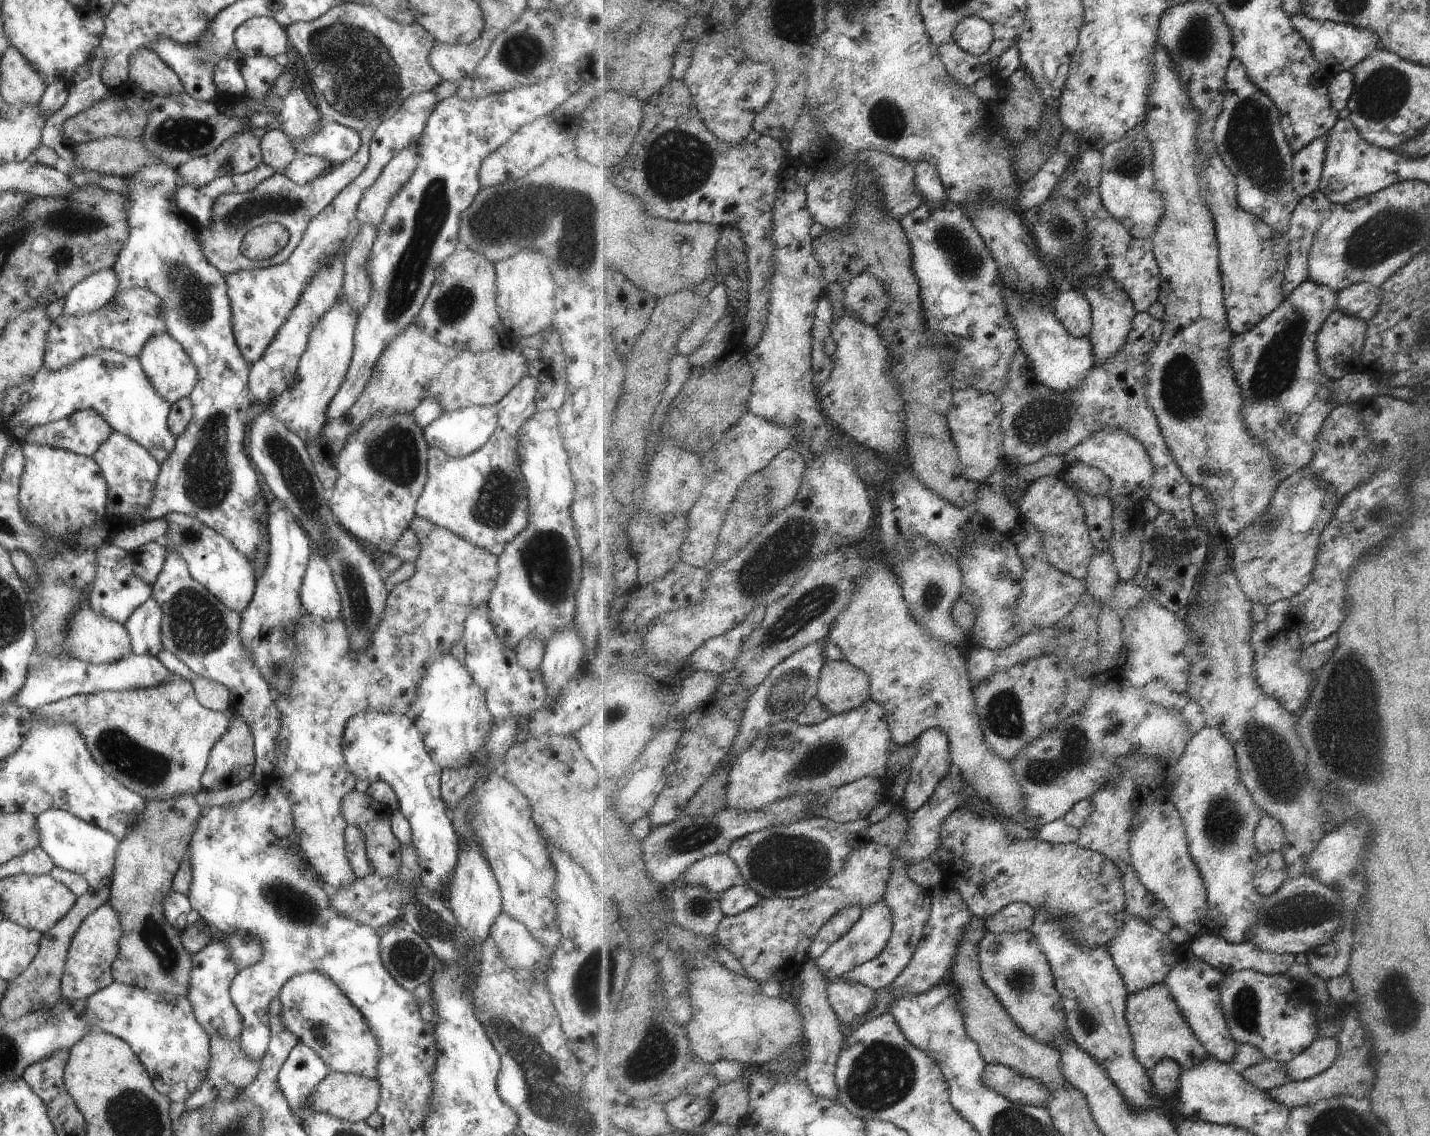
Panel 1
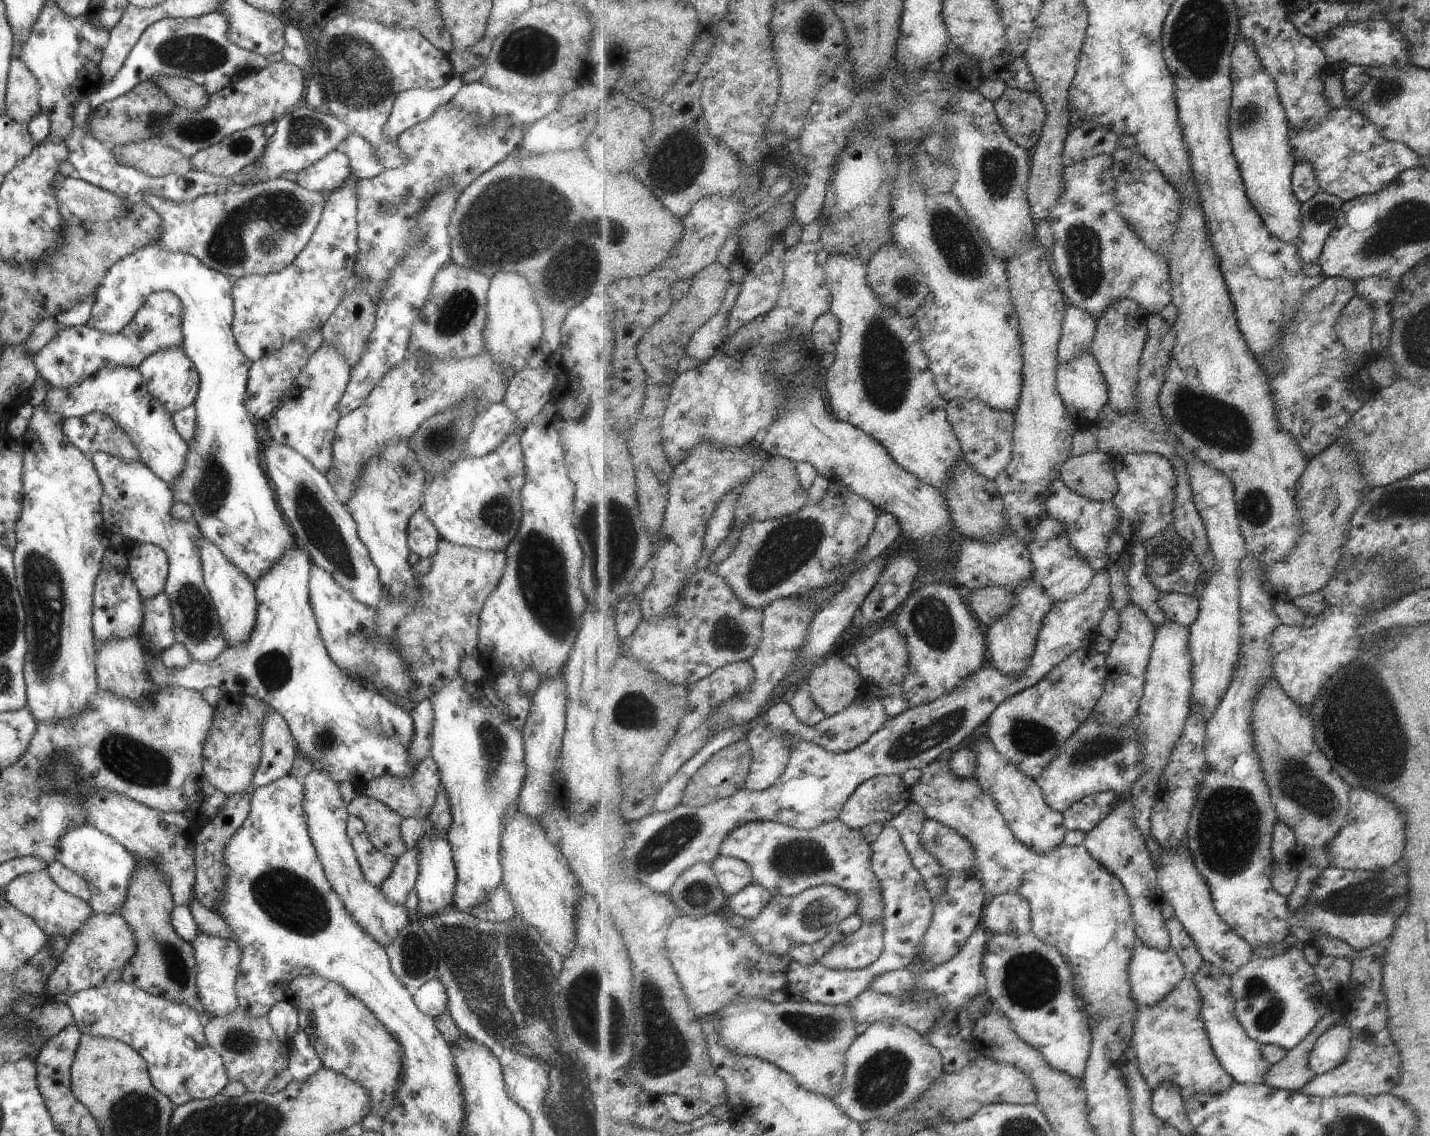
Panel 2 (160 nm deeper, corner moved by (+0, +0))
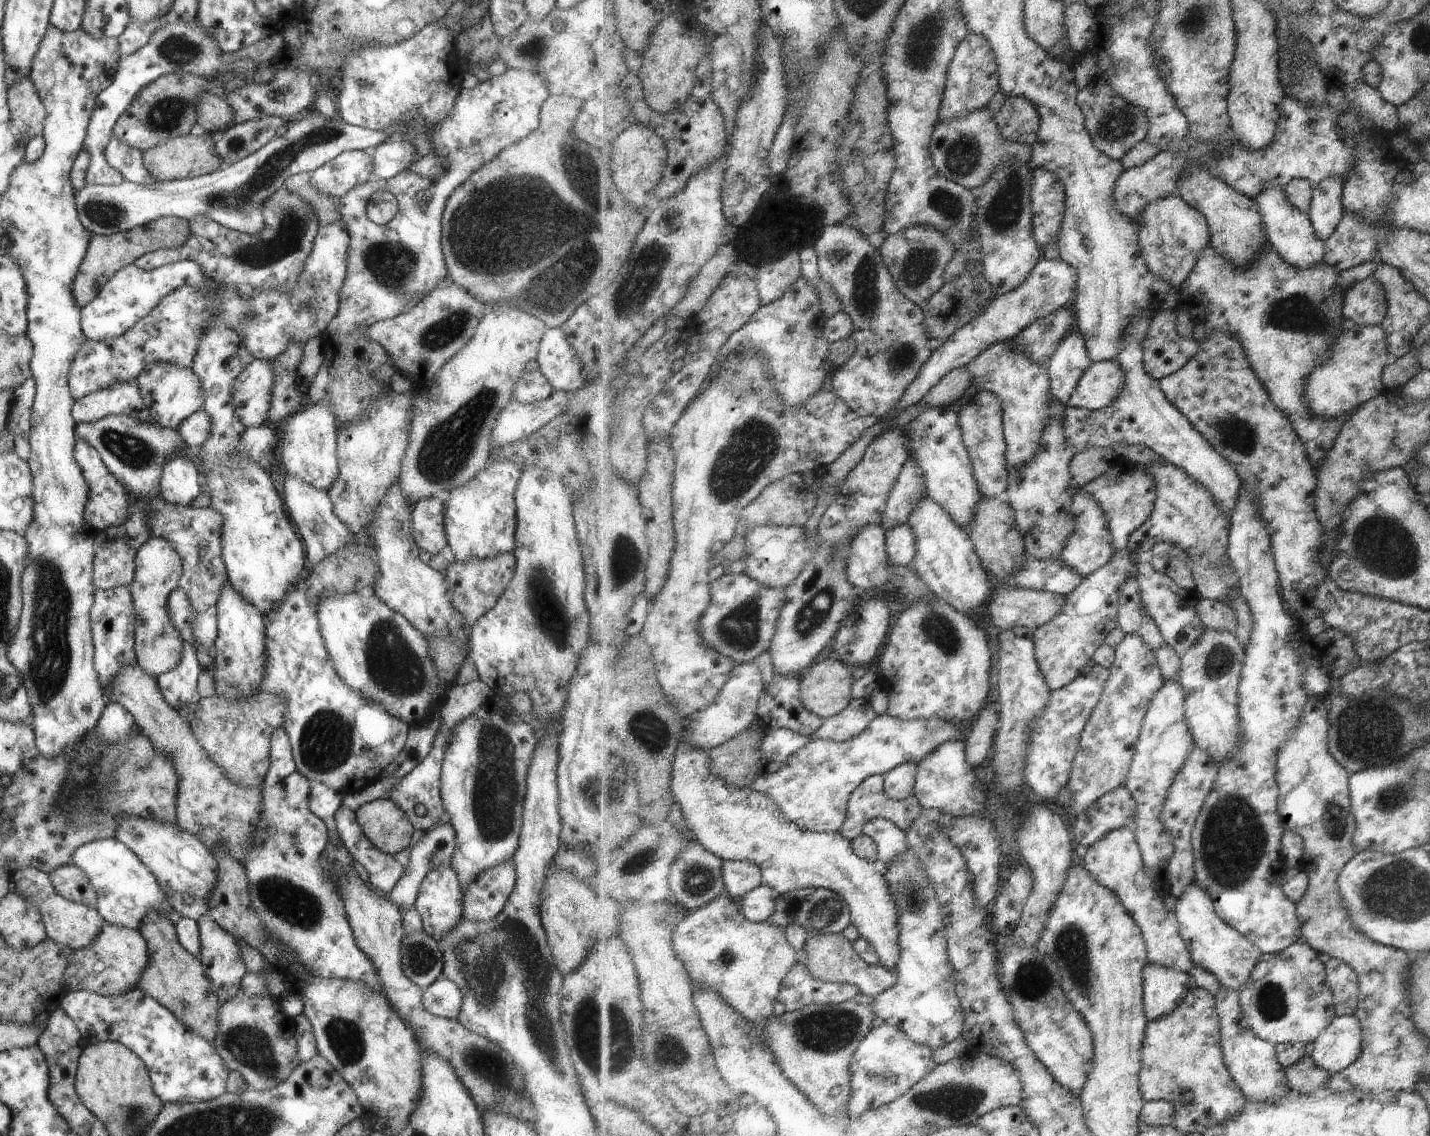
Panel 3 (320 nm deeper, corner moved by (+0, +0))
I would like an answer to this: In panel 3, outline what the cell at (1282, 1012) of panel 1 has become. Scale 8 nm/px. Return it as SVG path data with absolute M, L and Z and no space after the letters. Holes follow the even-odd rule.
M1302 940L1278 954L1263 953L1251 978L1240 991L1240 1006L1253 1034L1273 1045L1305 1044L1312 1046L1317 1038L1336 1019L1333 1008L1333 994L1327 984L1325 965L1319 960L1319 953L1307 941Z

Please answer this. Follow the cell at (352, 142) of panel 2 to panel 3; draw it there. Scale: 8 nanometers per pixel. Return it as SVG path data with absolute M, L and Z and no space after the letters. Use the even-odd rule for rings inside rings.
M392 141L377 144L371 154L370 180L392 178L413 163L415 148L411 142Z

